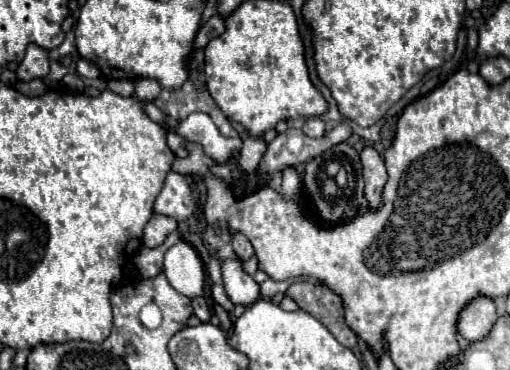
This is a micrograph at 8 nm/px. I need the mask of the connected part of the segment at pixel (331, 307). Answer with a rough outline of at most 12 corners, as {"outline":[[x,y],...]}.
{"outline":[[294,282],[290,296],[346,348],[358,344],[344,324],[342,300],[326,286]]}

